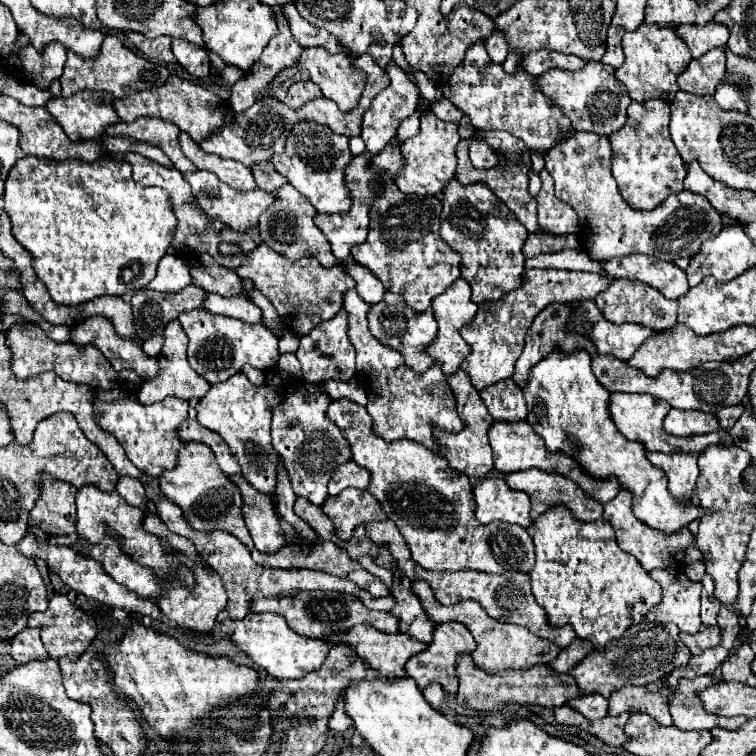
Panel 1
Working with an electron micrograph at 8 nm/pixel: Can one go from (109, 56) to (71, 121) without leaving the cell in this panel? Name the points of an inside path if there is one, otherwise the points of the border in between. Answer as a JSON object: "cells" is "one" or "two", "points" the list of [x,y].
{"cells":"two","points":[[61,96],[68,98],[72,97],[72,95],[75,95],[76,93],[79,93],[80,91],[90,90],[111,93],[113,95],[113,98]]}

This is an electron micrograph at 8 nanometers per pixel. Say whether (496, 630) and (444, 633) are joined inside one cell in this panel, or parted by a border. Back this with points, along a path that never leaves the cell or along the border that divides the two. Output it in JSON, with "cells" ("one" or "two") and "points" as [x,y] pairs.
{"cells":"two","points":[[435,624],[458,622],[465,625],[471,636],[474,637],[477,645],[476,650],[473,650],[471,653]]}

